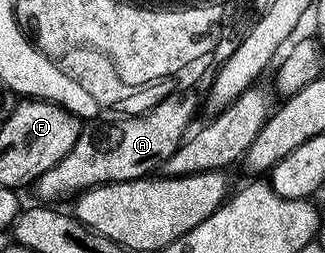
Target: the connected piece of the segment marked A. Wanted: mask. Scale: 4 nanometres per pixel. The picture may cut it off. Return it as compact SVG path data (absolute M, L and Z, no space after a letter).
M169 95L166 99L158 98L149 111L139 115L125 113L122 119L113 119L110 123L86 122L71 153L67 153L67 157L63 157L55 169L47 169L47 173L37 179L35 190L41 198L38 200L45 205L57 205L60 199L72 200L92 187L135 181L160 172L163 161L167 161L167 157L179 149L187 132L194 126L193 118L196 115L195 96Z

